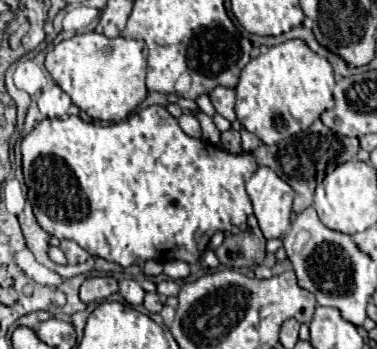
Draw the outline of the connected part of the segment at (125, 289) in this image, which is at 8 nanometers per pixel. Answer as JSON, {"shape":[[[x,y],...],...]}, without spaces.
{"shape":[[[128,278],[128,280],[120,280],[120,294],[122,294],[122,298],[124,298],[128,304],[138,306],[138,304],[142,304],[146,292],[144,292],[144,288],[142,288],[136,280]]]}

